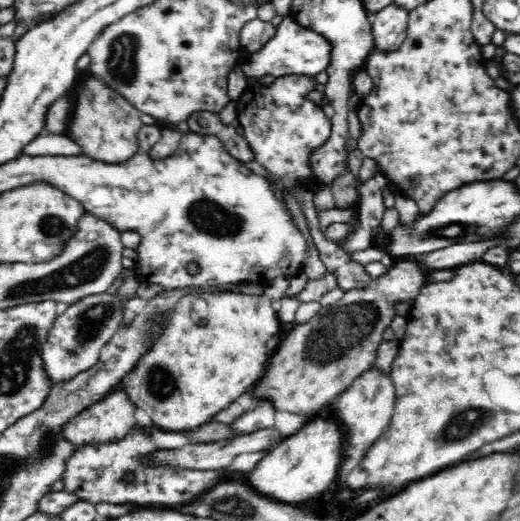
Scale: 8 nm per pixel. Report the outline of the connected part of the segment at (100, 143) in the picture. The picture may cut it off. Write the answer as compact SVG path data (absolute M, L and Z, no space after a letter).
M92 75L88 80L76 82L69 136L90 158L108 164L123 163L141 151L136 136L142 128L142 114L128 99Z

